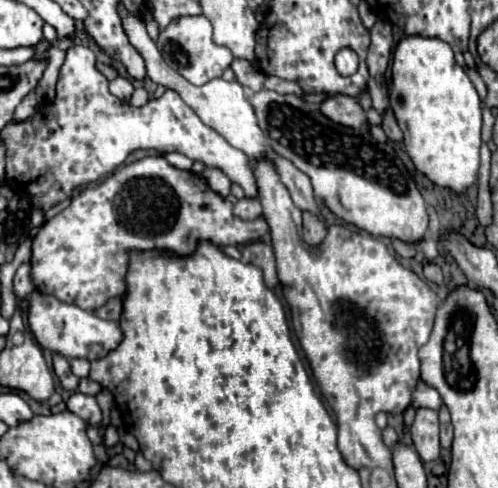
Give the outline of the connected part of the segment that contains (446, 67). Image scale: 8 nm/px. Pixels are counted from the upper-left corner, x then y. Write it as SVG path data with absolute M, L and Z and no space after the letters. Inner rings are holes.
M406 36L398 42L392 62L390 106L418 172L458 194L476 182L482 144L480 98L446 42L424 36Z

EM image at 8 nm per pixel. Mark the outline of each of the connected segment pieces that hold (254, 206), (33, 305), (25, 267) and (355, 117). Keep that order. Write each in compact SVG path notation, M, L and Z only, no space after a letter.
M242 198L234 206L234 214L242 220L256 220L260 216L260 202L258 198Z
M34 290L30 294L28 324L30 324L30 330L32 330L32 334L36 336L36 340L42 348L58 352L66 358L96 360L96 358L106 356L110 350L114 350L122 340L122 332L118 330L116 322L102 320L94 312L82 310L74 304L60 302L58 298L42 294L38 290Z
M22 262L14 276L14 294L18 298L26 298L34 290L34 284L30 280L30 262Z
M344 94L328 96L320 104L320 110L326 118L332 118L332 122L340 122L348 128L360 128L366 122L366 112L358 104L358 100Z

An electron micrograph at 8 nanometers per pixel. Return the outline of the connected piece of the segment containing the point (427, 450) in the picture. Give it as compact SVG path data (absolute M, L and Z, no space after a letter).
M418 408L416 420L410 428L410 436L418 456L424 462L432 462L440 456L440 442L438 442L438 412L430 408Z

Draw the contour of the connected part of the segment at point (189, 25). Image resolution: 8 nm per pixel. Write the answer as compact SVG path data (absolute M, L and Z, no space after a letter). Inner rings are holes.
M202 14L172 20L164 30L160 30L156 46L166 64L196 86L202 86L212 78L220 78L234 60L232 52L226 46L216 46L212 42L212 24Z

